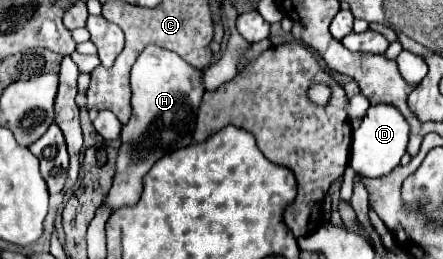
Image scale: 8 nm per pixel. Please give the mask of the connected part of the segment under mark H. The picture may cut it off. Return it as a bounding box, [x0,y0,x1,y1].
[104,45,204,211]

